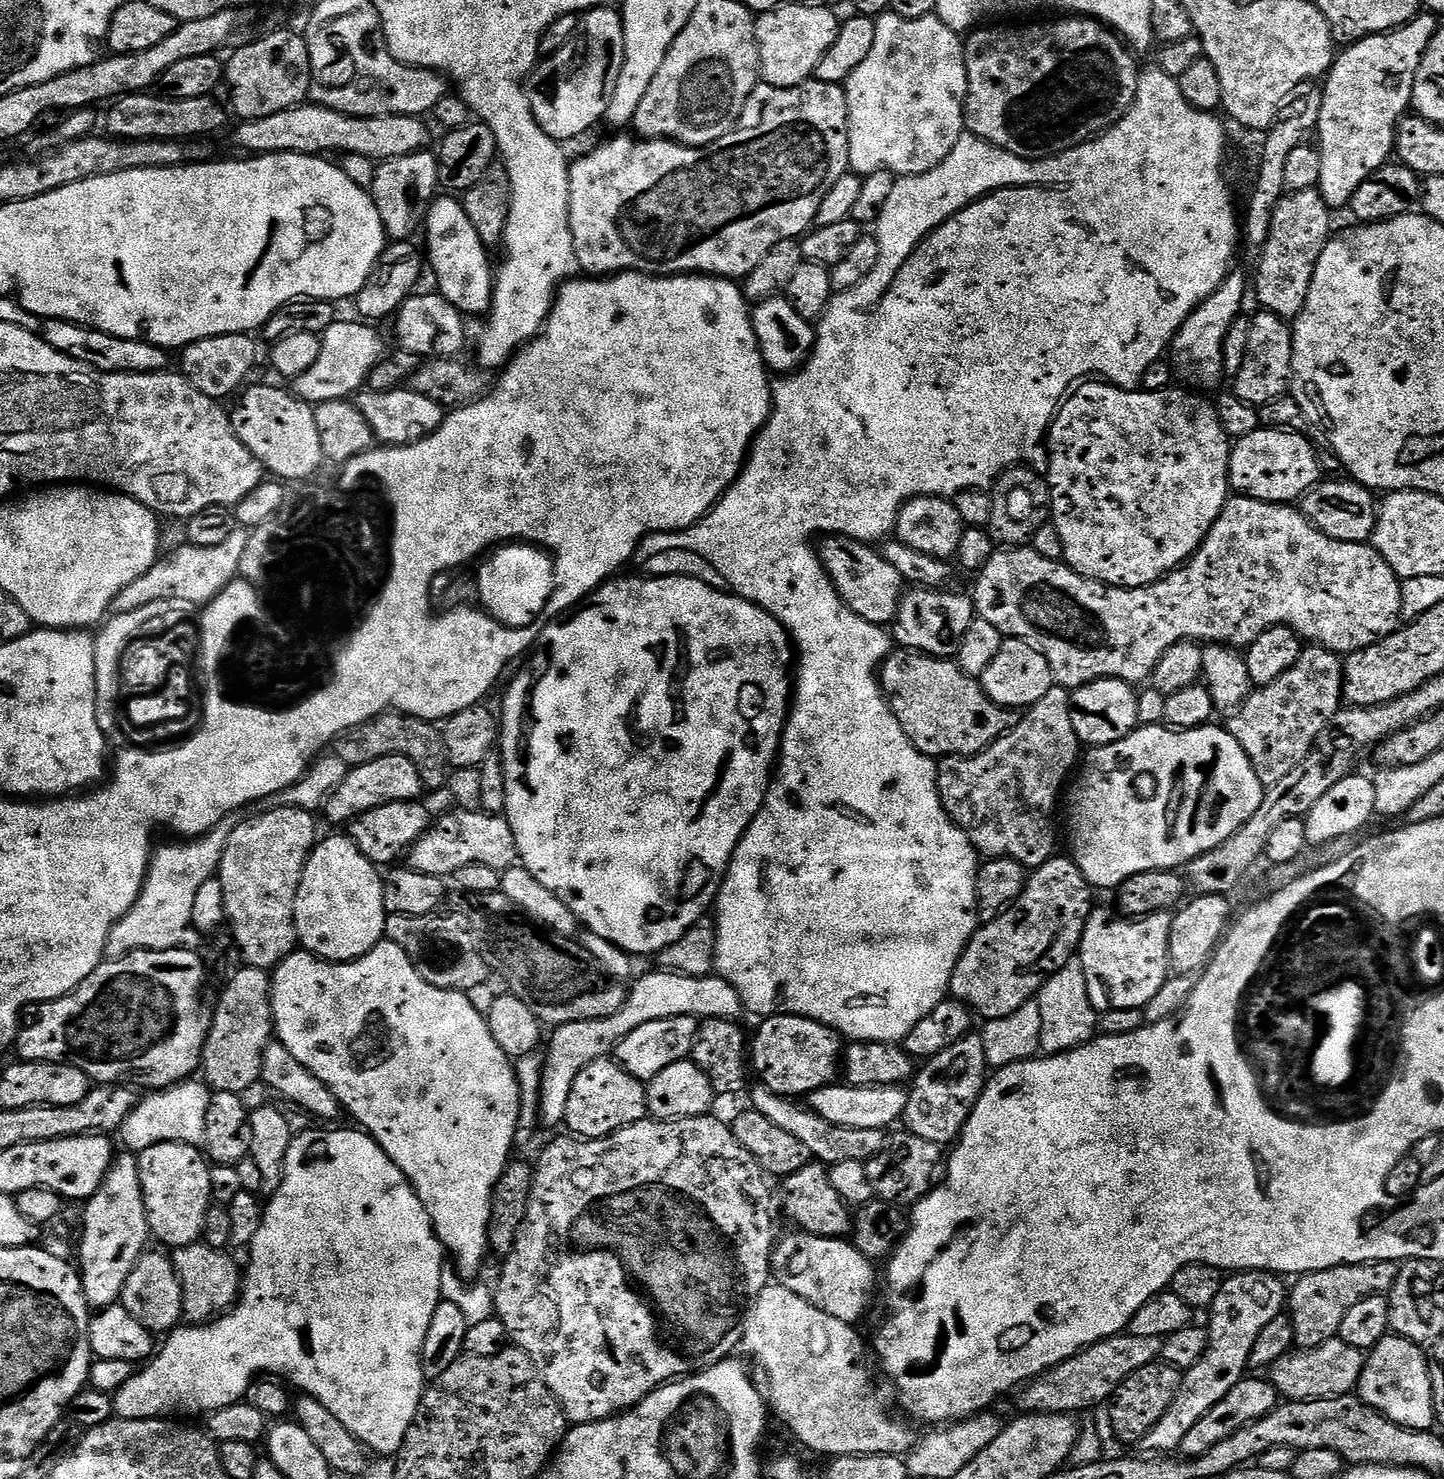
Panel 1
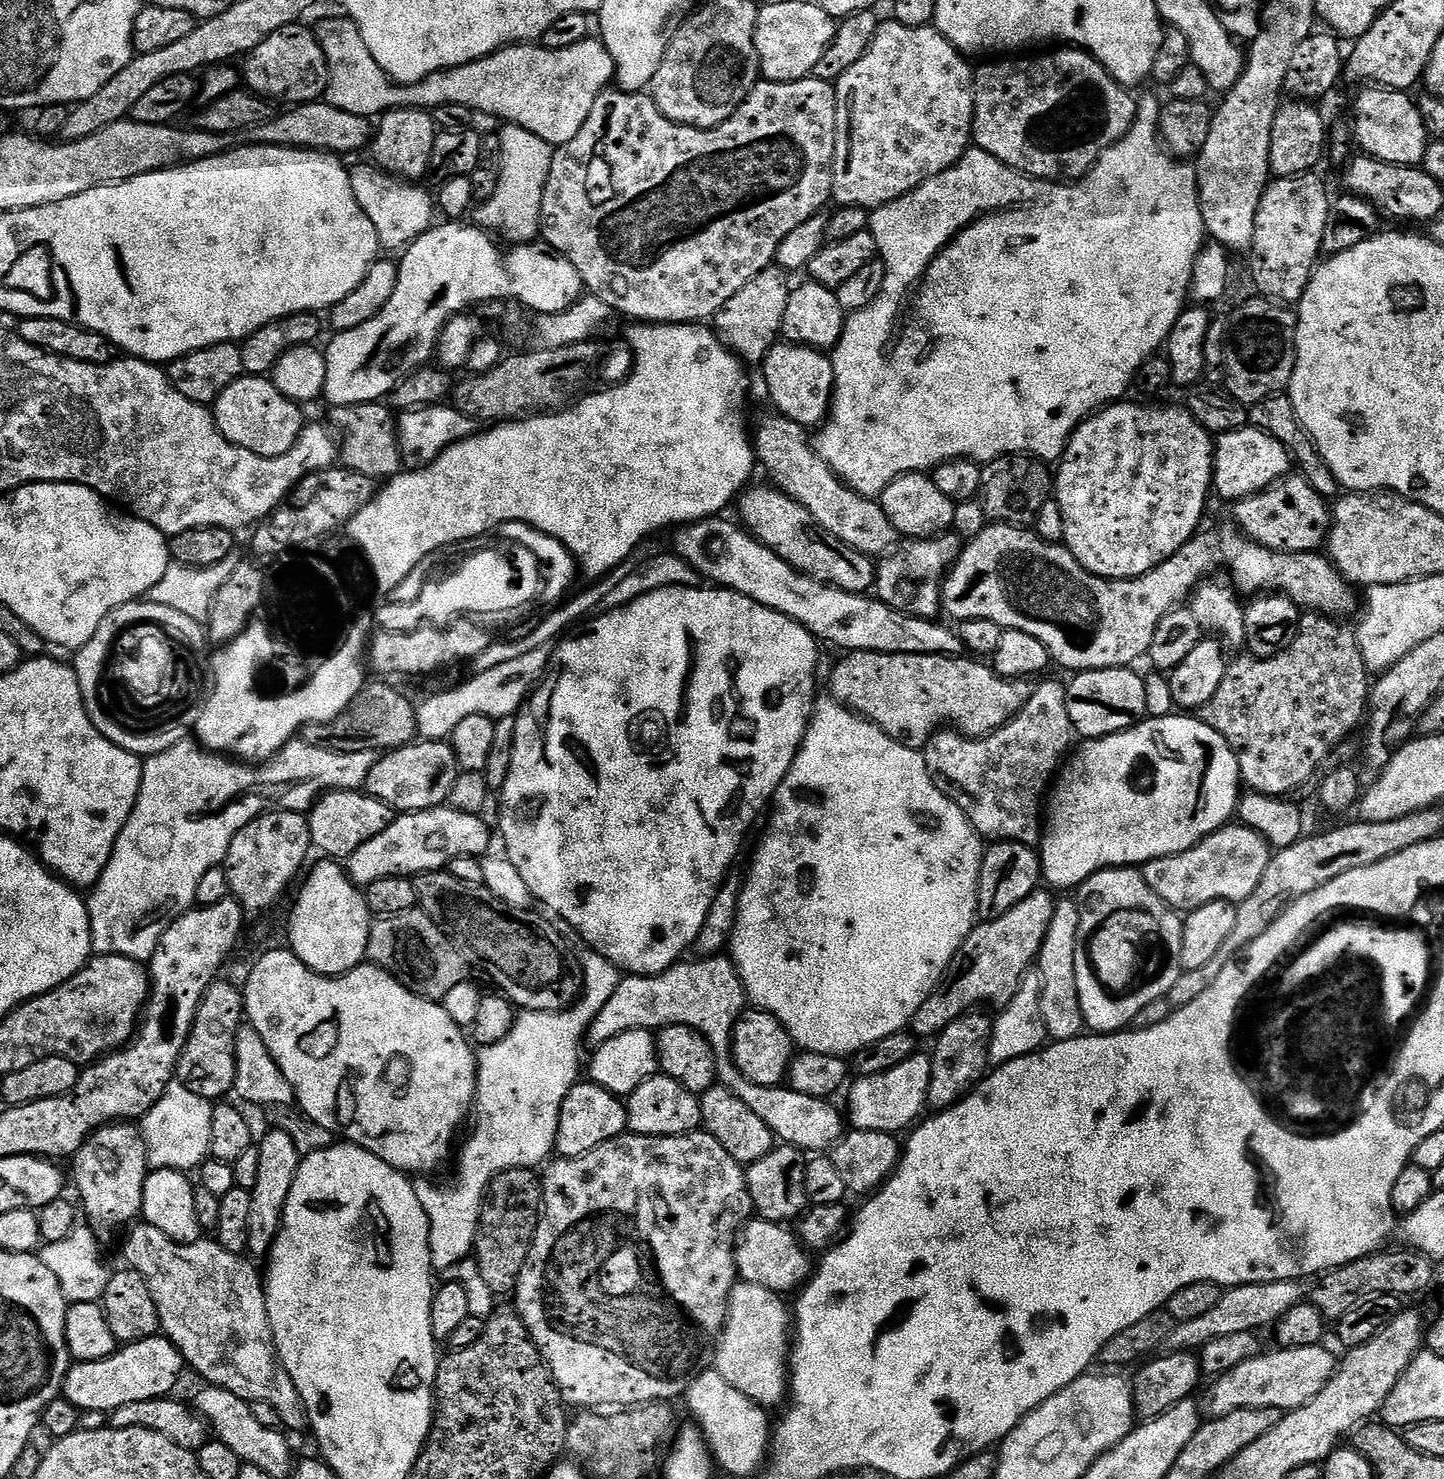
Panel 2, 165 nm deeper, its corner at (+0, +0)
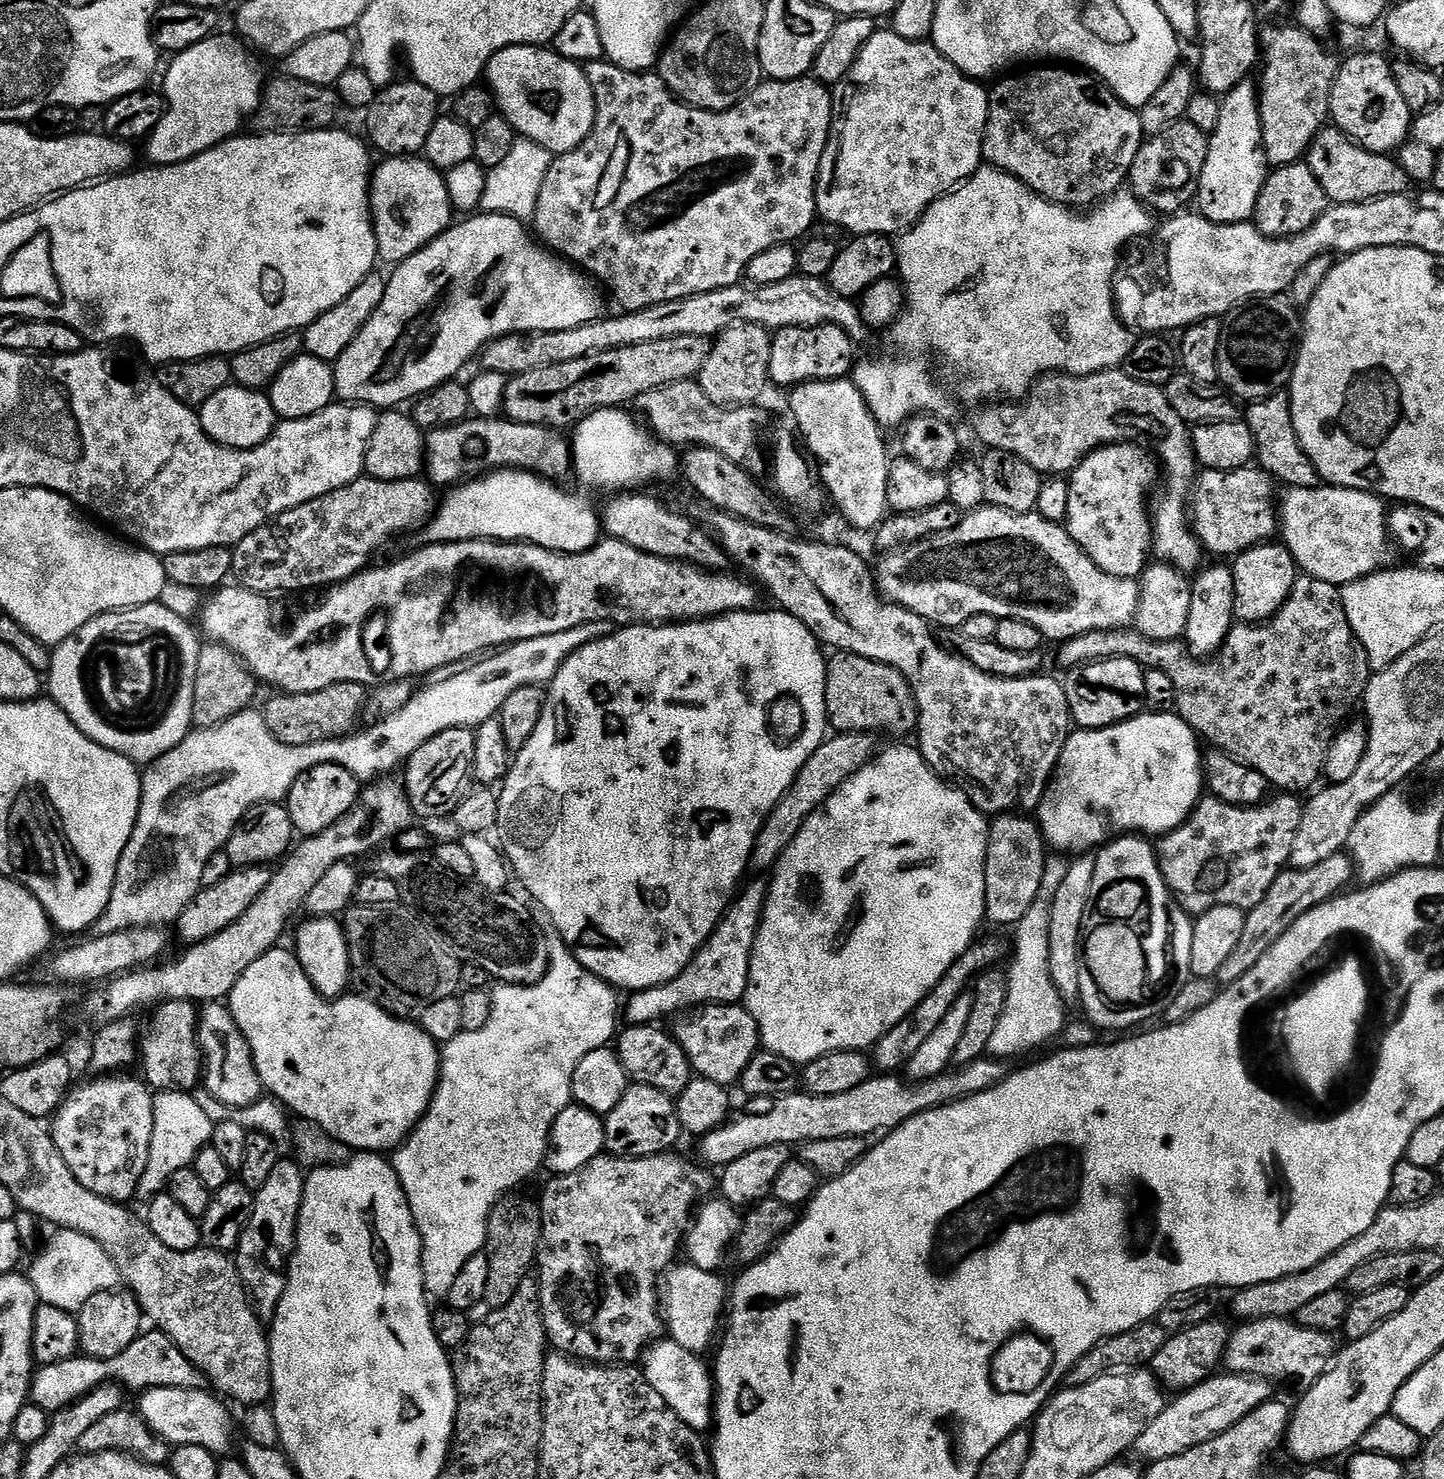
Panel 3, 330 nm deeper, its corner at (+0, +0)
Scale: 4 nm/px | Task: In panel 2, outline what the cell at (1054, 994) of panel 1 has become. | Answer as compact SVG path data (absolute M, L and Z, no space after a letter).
M1076 900L1055 901L1053 917L1046 938L1040 947L1039 957L1034 965L1040 973L1040 1009L1044 1031L1049 1041L1072 1040L1085 1031L1082 1002L1078 1002L1078 974L1074 974L1074 954L1078 946L1080 915Z

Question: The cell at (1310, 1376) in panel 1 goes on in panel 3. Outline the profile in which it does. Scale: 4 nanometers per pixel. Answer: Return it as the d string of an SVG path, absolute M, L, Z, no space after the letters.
M1235 1374L1211 1376L1210 1379L1203 1380L1201 1384L1194 1386L1188 1392L1179 1393L1173 1399L1176 1400L1173 1404L1172 1401L1167 1403L1162 1414L1158 1414L1158 1418L1154 1418L1154 1422L1150 1422L1150 1426L1146 1426L1146 1430L1142 1430L1142 1434L1135 1442L1134 1452L1137 1452L1144 1462L1155 1462L1174 1458L1178 1454L1186 1454L1186 1450L1194 1450L1194 1446L1202 1446L1202 1442L1210 1442L1218 1434L1222 1434L1233 1428L1238 1422L1242 1422L1242 1418L1246 1418L1246 1414L1258 1410L1258 1406L1269 1403L1273 1399L1272 1388L1274 1388L1273 1381L1263 1380L1257 1376Z

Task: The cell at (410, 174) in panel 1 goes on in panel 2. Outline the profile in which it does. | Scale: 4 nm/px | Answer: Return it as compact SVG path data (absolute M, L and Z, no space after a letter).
M394 108L379 117L380 125L374 128L374 135L370 141L371 163L379 168L381 173L394 176L401 182L420 182L430 172L430 154L434 154L434 138L438 131L436 117L431 111L423 108Z

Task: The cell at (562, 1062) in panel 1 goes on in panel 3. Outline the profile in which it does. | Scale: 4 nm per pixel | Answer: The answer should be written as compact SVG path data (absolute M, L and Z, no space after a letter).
M756 878L748 886L746 884L733 899L720 925L712 931L712 937L700 947L698 954L689 962L686 970L678 974L678 978L674 978L669 984L634 992L627 997L627 1023L655 1025L663 1016L672 1016L675 1012L684 1014L709 1004L740 1004L749 984L750 958L767 897L768 884L765 879Z

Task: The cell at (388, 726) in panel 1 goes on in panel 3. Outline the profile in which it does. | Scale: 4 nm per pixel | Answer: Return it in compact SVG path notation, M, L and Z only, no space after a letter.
M347 680L334 686L326 686L322 690L313 692L290 692L287 694L276 694L276 697L262 708L264 721L270 726L270 734L278 738L286 746L301 748L307 744L317 744L327 740L341 740L344 736L353 735L357 731L356 723L360 720L360 715L364 712L364 707L369 707L370 692L359 680Z

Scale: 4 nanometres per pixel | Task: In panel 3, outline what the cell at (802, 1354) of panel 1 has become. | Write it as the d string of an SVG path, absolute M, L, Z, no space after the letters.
M687 1262L677 1263L663 1277L662 1315L667 1335L678 1346L697 1354L704 1354L711 1344L713 1347L726 1312L726 1284L724 1288L720 1278L715 1272L703 1272Z

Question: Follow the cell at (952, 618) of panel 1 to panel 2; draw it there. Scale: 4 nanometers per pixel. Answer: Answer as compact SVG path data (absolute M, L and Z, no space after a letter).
M951 530L921 540L905 539L891 552L879 557L876 564L875 599L908 616L917 616L923 620L937 619L942 612L944 578L951 572L965 543L958 533Z

